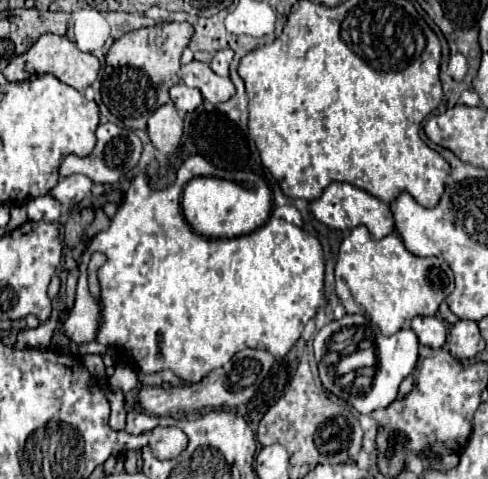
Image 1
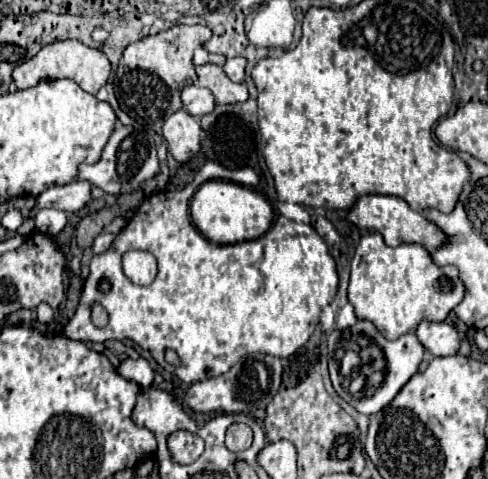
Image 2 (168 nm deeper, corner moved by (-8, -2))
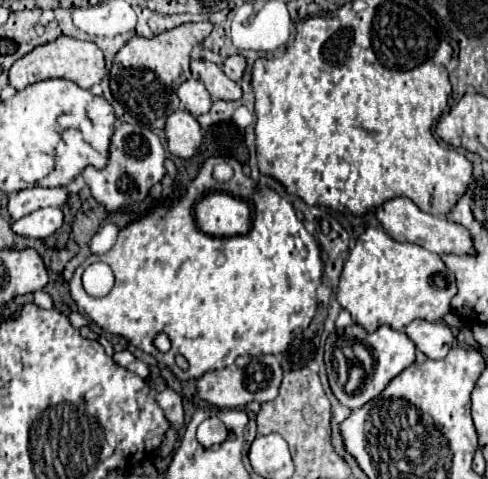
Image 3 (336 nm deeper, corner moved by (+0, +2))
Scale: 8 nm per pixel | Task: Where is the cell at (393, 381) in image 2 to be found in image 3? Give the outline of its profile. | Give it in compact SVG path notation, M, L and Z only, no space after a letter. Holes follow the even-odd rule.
M356 324L356 338L360 338L370 350L372 350L372 356L374 356L374 360L376 360L376 366L374 366L374 374L366 380L366 386L364 386L364 390L360 392L360 394L346 394L344 392L344 388L340 388L340 392L334 392L334 396L344 404L344 406L348 406L348 408L352 408L352 410L356 410L356 408L360 408L360 406L364 406L366 402L370 402L372 398L376 398L386 386L388 386L388 382L392 380L392 378L396 378L404 368L408 368L412 362L414 362L414 342L406 336L406 332L400 332L400 330L394 330L394 328L390 328L390 326L380 326L376 332L372 332L372 334L368 334L362 326L358 326Z

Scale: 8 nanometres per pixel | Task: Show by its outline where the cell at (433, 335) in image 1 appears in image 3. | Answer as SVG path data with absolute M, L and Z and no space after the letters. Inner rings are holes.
M414 320L406 326L406 334L416 344L416 348L432 360L444 358L454 342L454 334L444 322Z

